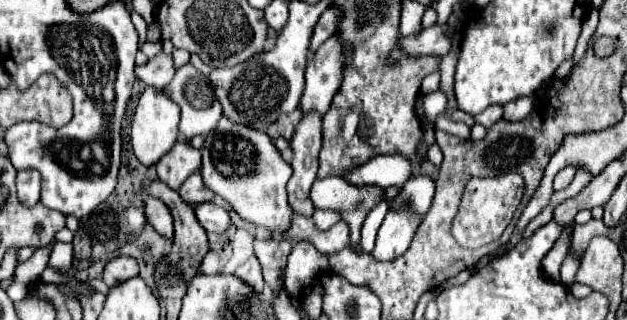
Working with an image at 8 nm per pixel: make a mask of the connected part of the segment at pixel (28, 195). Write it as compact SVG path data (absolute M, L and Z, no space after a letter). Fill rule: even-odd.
M20 170L16 176L16 188L18 188L18 200L24 206L34 206L40 200L40 182L42 176L38 170Z

